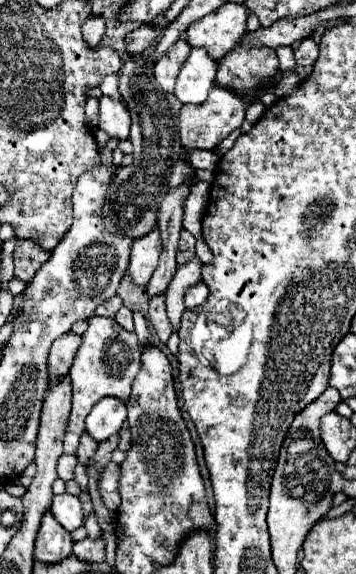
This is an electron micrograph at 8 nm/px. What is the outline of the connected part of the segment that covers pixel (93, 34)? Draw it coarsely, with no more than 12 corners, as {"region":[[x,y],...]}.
{"region":[[87,18],[83,38],[91,48],[101,46],[105,18]]}

